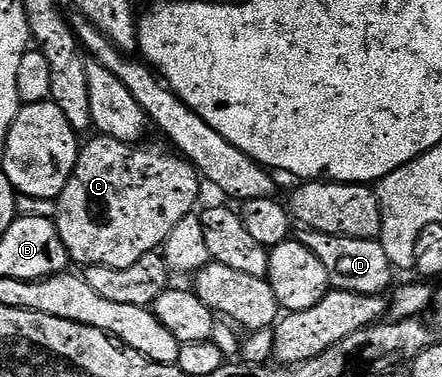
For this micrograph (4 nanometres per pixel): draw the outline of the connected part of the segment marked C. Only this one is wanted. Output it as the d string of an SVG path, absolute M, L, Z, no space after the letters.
M102 134L96 137L80 147L75 169L69 182L65 182L65 190L61 190L53 219L68 257L74 263L76 260L82 266L104 264L125 270L125 266L141 262L145 254L162 249L173 228L196 211L201 177L188 160L166 147L143 148Z

